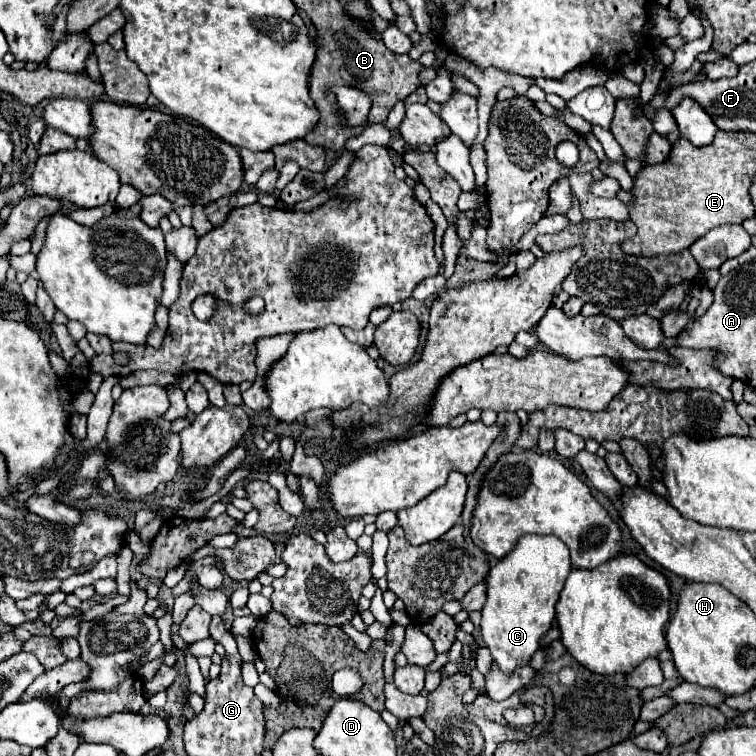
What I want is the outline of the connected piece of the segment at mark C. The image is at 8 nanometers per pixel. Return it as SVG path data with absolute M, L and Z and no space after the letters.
M526 534L518 540L518 546L498 560L488 576L488 600L482 608L480 634L496 666L504 674L514 674L516 668L528 666L534 652L540 648L540 640L552 628L556 620L556 602L560 590L570 574L568 546L556 536Z

